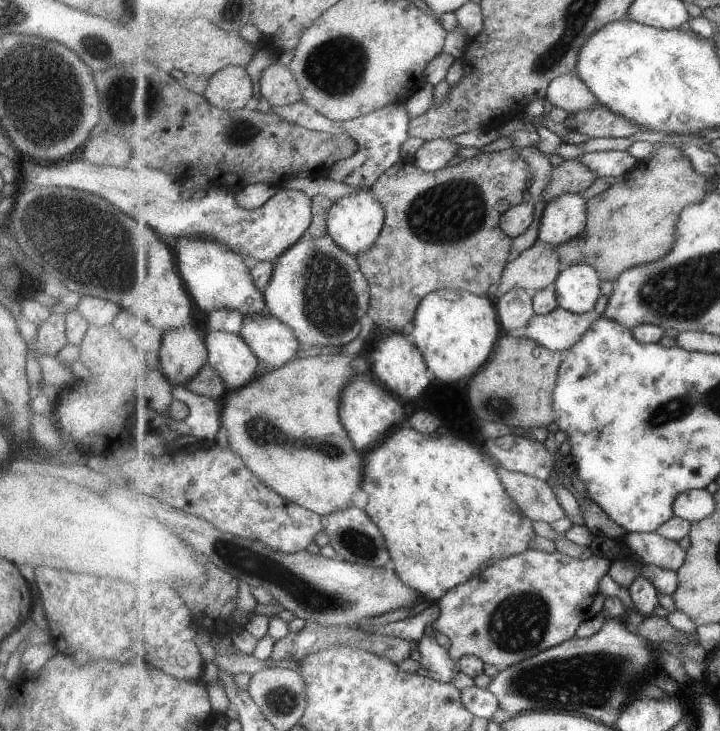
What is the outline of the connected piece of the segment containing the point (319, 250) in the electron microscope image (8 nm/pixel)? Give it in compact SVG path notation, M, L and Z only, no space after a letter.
M306 233L299 242L275 258L273 266L273 278L264 290L267 312L291 326L303 347L347 346L351 340L364 334L370 311L370 284L363 274L358 256L343 250L331 234L315 238Z

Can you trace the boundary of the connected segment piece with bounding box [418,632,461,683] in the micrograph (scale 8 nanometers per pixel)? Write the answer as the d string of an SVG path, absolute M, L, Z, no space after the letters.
M428 632L419 641L418 657L421 671L428 670L432 679L439 682L453 682L461 671L459 662L451 658L451 654L437 642L437 638Z

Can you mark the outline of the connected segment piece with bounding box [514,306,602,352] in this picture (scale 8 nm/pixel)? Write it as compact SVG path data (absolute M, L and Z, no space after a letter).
M559 306L549 314L535 313L531 322L514 334L531 338L537 344L553 351L566 352L583 338L583 334L601 318L601 315L595 312L594 308L591 312L579 314Z

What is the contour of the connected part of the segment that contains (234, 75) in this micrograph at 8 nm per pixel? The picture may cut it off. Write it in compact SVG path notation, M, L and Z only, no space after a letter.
M227 66L217 71L209 80L204 96L212 105L234 112L250 106L255 86L243 66Z

